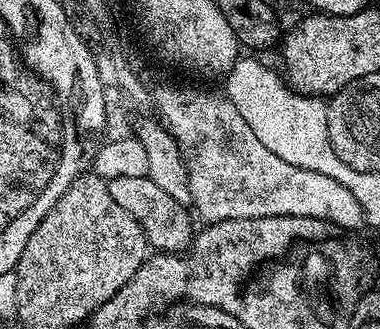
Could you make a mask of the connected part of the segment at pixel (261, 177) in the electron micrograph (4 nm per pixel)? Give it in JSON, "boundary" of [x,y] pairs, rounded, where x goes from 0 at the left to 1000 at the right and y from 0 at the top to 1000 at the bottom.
{"boundary":[[[416,267],[403,271],[400,316],[416,337],[413,362],[442,392],[482,465],[495,468],[500,517],[500,587],[505,632],[534,657],[534,672],[608,669],[611,663],[705,663],[708,657],[797,657],[861,669],[913,699],[942,699],[955,690],[958,647],[947,614],[937,614],[937,590],[916,578],[884,541],[863,541],[863,529],[842,529],[832,517],[811,517],[789,505],[768,505],[768,492],[747,492],[747,480],[726,480],[674,407],[663,407],[663,383],[632,359],[632,334],[611,322],[611,310],[582,277],[550,280],[542,267]]]}

